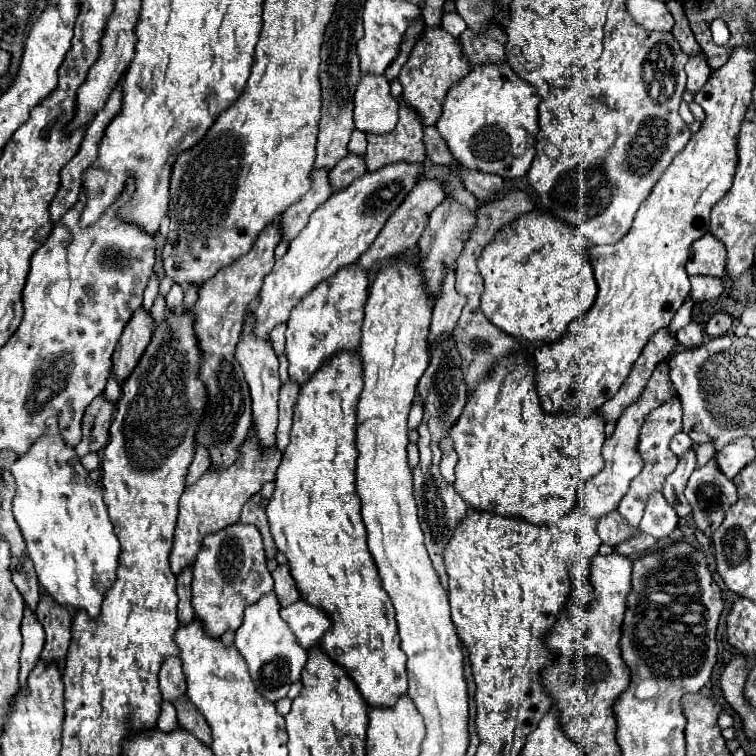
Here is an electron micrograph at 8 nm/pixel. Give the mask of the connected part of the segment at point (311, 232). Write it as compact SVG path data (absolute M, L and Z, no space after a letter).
M392 162L388 166L382 166L374 172L366 172L362 178L356 178L350 186L334 192L308 220L308 224L304 226L304 230L290 242L288 252L276 260L272 272L264 278L264 286L260 290L260 300L254 306L254 314L258 318L256 322L256 336L266 338L270 334L270 330L280 324L280 322L288 322L290 310L296 306L296 302L300 302L300 298L304 298L318 282L322 282L324 278L330 278L332 274L336 274L340 268L346 268L350 264L354 264L362 252L366 252L370 248L370 244L374 242L374 238L378 236L378 230L386 224L386 220L390 218L390 214L404 202L406 194L416 186L420 164L412 164L412 162Z

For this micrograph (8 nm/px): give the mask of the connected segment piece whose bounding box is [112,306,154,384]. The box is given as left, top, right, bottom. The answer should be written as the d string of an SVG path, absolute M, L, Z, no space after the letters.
M142 306L134 312L130 318L128 326L122 332L122 338L116 346L116 354L112 356L114 360L114 372L118 376L118 382L122 384L128 378L128 372L136 368L136 362L140 360L140 354L144 354L154 330L154 320L148 310Z

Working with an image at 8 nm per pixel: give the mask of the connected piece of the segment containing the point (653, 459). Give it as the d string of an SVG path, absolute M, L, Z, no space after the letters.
M670 398L666 404L658 406L656 410L652 410L648 414L648 418L644 420L644 426L640 430L640 444L638 444L638 450L644 458L644 468L642 472L630 482L630 490L626 492L626 496L622 498L620 506L618 506L618 512L628 520L630 526L638 528L640 524L640 518L642 518L642 512L644 512L644 506L646 506L646 500L648 500L648 494L652 490L660 490L660 486L664 484L664 478L676 468L676 454L670 450L670 438L674 434L682 432L682 408L680 408L680 400L678 398Z

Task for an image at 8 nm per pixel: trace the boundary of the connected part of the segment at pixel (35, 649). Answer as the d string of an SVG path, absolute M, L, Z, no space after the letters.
M28 606L24 608L22 636L24 636L24 646L22 646L22 654L20 654L20 666L22 666L20 668L20 686L24 688L28 672L34 668L34 664L40 658L40 652L44 648L44 628Z

